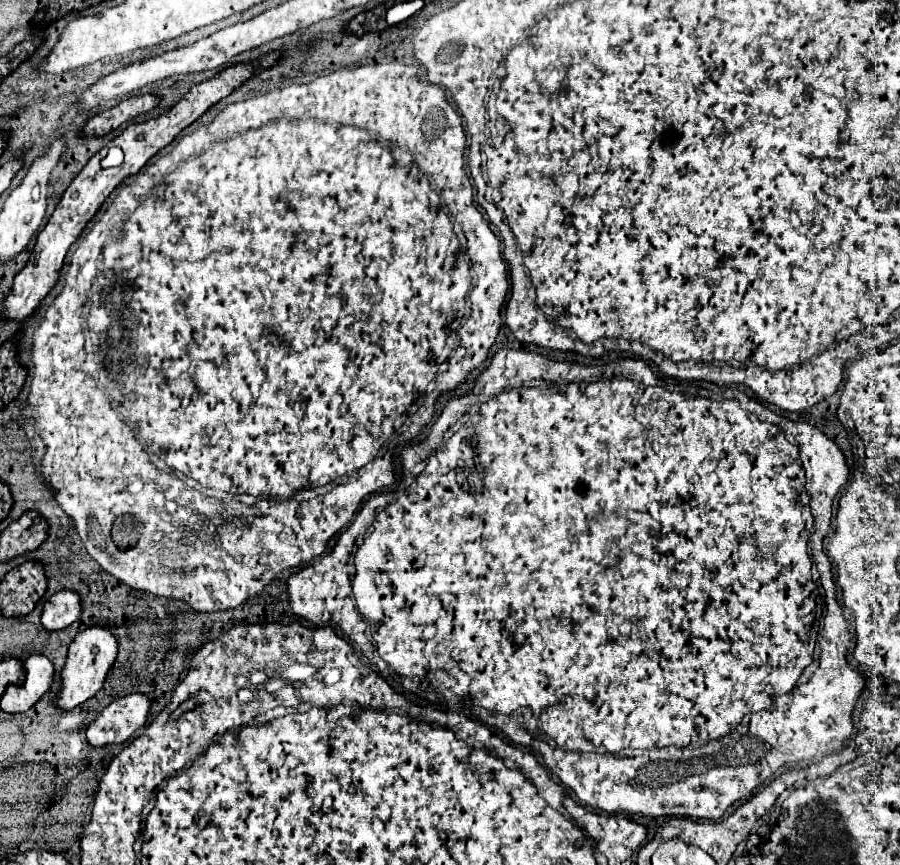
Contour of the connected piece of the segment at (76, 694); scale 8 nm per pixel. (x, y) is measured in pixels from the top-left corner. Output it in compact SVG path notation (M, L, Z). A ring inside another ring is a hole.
M91 626L91 628L81 630L69 646L67 662L61 672L61 692L53 698L55 706L59 710L73 710L79 704L87 702L91 696L95 696L101 690L115 656L117 656L117 640L113 638L109 628Z

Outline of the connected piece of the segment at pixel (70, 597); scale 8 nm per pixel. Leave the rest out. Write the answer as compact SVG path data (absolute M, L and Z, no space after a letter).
M61 590L45 602L45 608L41 614L41 624L47 632L63 630L63 628L71 626L79 618L79 614L81 614L79 594L71 592L71 590Z

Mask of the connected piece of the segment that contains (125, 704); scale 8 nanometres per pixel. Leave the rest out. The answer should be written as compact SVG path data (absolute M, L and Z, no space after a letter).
M131 694L113 700L87 728L87 742L95 748L127 742L147 722L149 698Z

